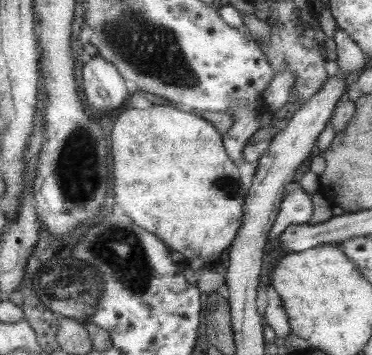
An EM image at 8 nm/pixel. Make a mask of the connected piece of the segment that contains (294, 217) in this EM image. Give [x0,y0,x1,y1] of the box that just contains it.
[269,183,312,238]

